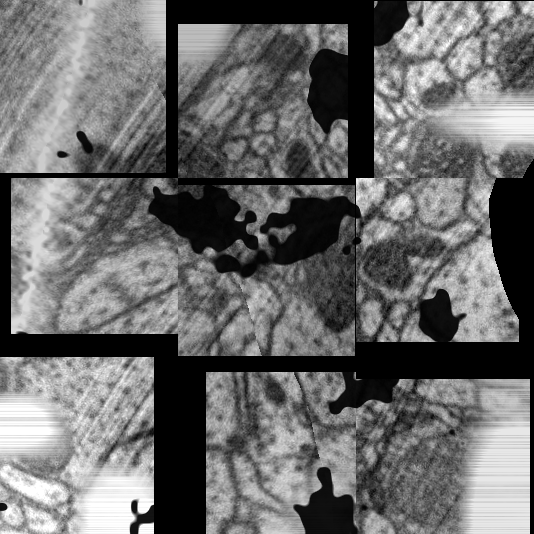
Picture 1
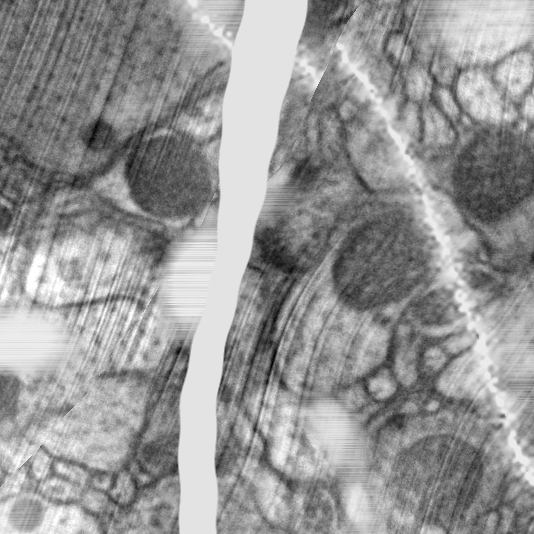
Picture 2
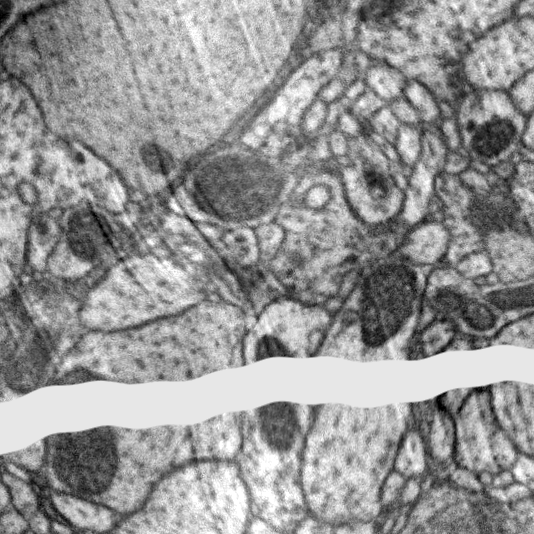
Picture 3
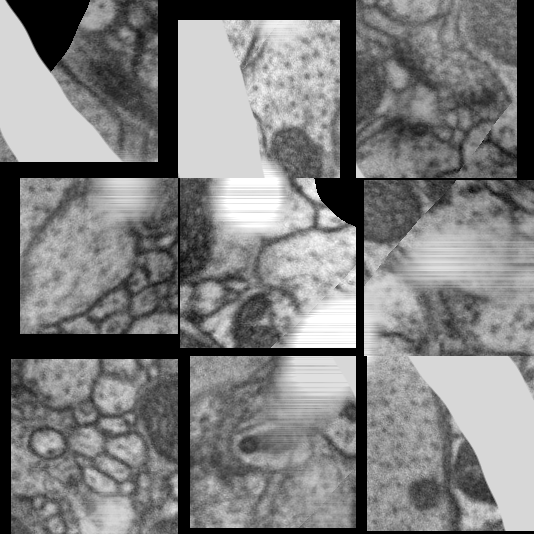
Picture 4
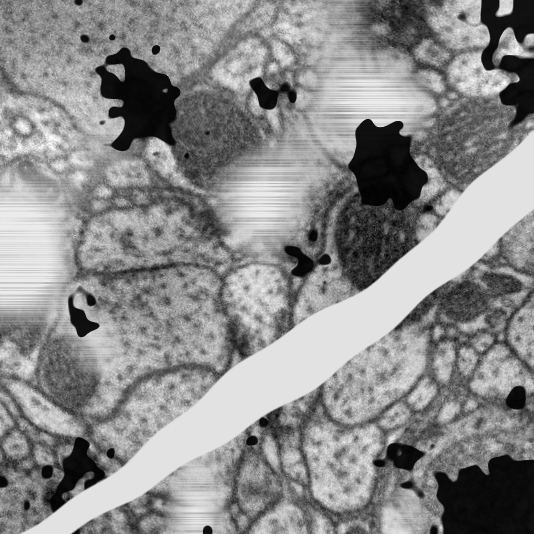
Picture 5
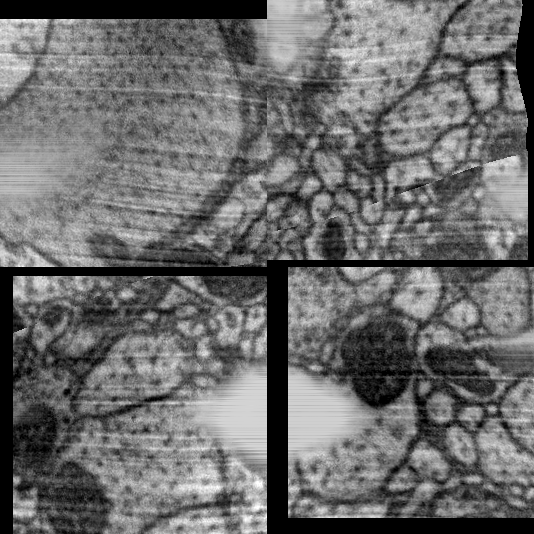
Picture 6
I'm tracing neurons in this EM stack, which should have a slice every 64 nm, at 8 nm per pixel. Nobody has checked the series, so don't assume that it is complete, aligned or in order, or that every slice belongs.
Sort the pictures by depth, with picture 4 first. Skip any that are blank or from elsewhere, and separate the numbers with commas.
4, 2, 5, 1, 6, 3

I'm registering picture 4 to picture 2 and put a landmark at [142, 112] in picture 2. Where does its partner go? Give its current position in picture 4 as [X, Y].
[430, 448]

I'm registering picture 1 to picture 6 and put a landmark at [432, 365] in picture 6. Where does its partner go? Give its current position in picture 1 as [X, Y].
[370, 265]

